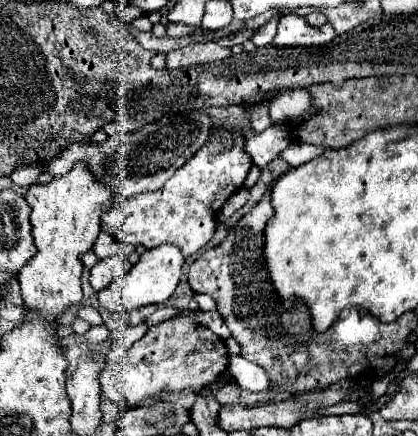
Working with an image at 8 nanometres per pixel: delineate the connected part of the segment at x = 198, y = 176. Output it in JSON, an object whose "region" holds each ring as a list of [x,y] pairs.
{"region":[[[210,139],[162,189],[134,197],[116,197],[112,209],[102,217],[102,231],[122,243],[144,245],[146,249],[172,243],[180,247],[186,257],[194,255],[212,239],[218,211],[224,201],[240,189],[252,167],[246,153],[242,153],[242,143],[244,139],[236,139],[224,149],[218,141]]]}

